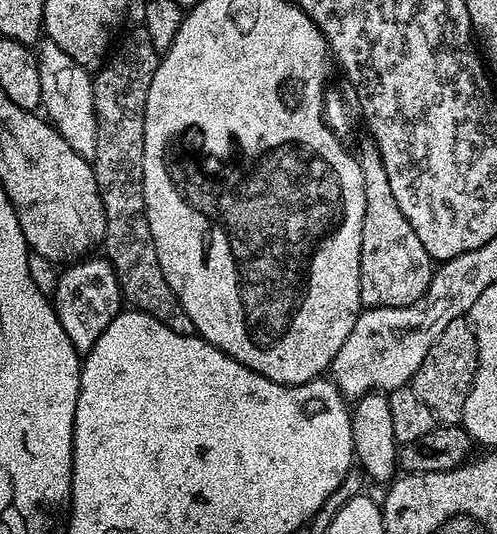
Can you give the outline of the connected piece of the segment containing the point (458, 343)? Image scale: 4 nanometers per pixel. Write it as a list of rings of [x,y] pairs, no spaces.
[[[466,316],[453,319],[445,331],[429,347],[429,355],[417,367],[417,371],[411,376],[409,388],[433,411],[436,422],[444,425],[458,425],[462,422],[465,411],[465,399],[471,390],[471,384],[477,371],[477,339],[471,326],[470,320]]]

